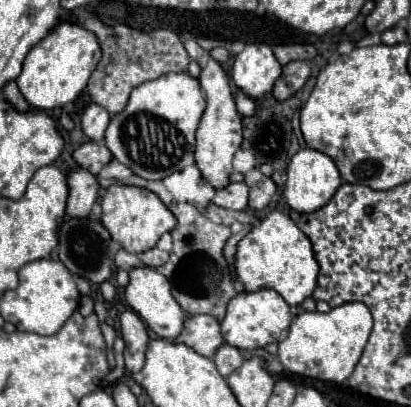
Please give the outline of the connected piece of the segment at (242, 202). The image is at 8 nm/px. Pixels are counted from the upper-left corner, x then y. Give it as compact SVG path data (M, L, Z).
M230 183L226 189L216 191L212 203L224 209L246 211L248 209L248 189L244 183Z

